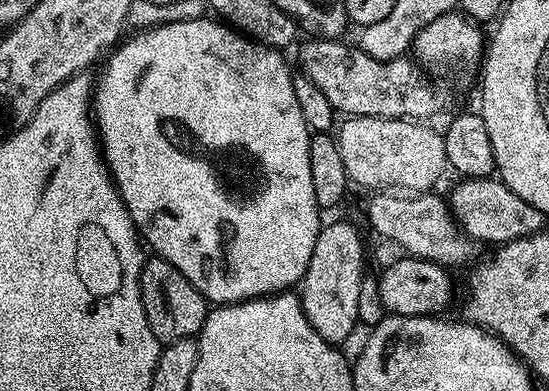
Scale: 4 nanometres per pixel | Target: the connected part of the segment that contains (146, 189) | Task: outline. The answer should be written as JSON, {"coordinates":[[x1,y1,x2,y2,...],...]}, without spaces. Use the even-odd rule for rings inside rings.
{"coordinates":[[203,18,203,19,200,19,200,20,177,20,177,21,176,21,176,22,172,22,172,23,171,23,171,24,160,24,160,25,157,25,157,26,150,26,150,27,147,27,147,28,146,28,146,29,145,29,145,30,138,30,138,31,135,31,135,32,138,32,138,33,136,33,136,34,135,34,135,36,134,36,134,37,132,37,132,38,131,38,131,40,126,40,126,39,123,39,123,40,122,40,122,41,121,41,121,43,119,43,119,44,118,44,118,45,117,45,117,47,115,47,115,48,114,48,114,49,113,49,113,51,111,51,111,52,110,52,110,53,109,53,109,56,110,56,110,55,111,55,111,56,110,56,110,61,108,61,108,62,107,62,107,64,106,64,106,69,104,69,104,70,103,70,103,72,102,72,102,77,100,77,100,78,99,78,99,80,98,80,98,84,97,84,97,80,96,80,96,87,95,87,95,88,94,88,94,89,93,89,93,92,92,92,92,116,93,116,93,119,94,119,94,120,95,120,95,121,96,121,96,136,97,136,97,139,98,139,98,140,99,140,99,141,100,141,100,155,101,155,101,157,102,157,102,159,103,159,103,161,104,161,104,163,105,163,105,165,106,165,106,167,107,167,107,168,109,168,109,169,110,169,110,177,112,177,112,179,114,179,114,185,116,185,116,186,117,186,117,187,118,187,118,193,119,193,119,194,120,194,120,198,121,198,121,199,122,199,122,201,123,201,123,202,124,202,124,206,125,206,125,207,126,207,126,209,127,209,127,210,128,210,128,214,129,214,129,215,130,215,130,217,131,217,131,218,132,218,132,222,133,222,133,223,134,223,134,227,135,227,135,228,137,228,137,230,138,230,138,235,139,235,139,237,141,237,141,239,142,239,142,240,143,240,143,241,145,241,145,243,146,243,146,244,147,244,147,245,148,245,148,248,149,248,149,244,148,244,148,243,150,243,150,248,151,248,151,249,150,249,150,248,149,248,149,251,150,251,150,252,151,252,151,253,153,253,153,255,155,255,155,256,163,256,163,258,164,258,164,259,166,259,166,260,167,260,167,261,168,261,168,262,172,262,172,266,176,266,176,270,180,270,180,274,184,274,184,278,188,278,188,282,192,282,192,286,196,286,196,290,200,290,200,294,201,294,201,295,202,295,202,296,204,296,204,297,206,297,206,299,207,299,207,301,209,301,209,303,210,303,210,304,211,304,211,305,214,305,214,306,221,306,221,305,223,305,223,304,240,304,240,303,242,303,242,301,244,301,244,300,257,300,257,299,258,299,258,297,260,297,260,296,268,296,268,295,271,295,271,294,273,294,273,293,275,293,275,292,284,292,284,291,287,291,287,290,290,290,290,289,293,289,293,288,294,288,294,287,295,287,295,285,297,285,297,284,298,284,298,283,299,283,299,281,301,281,301,279,302,279,302,276,303,276,303,275,304,275,304,274,305,274,305,272,306,272,306,271,307,271,307,270,308,270,308,266,309,266,309,265,310,265,310,259,311,259,311,258,312,258,312,246,316,246,316,238,317,238,317,237,318,237,318,233,319,233,319,231,320,231,320,223,319,223,319,224,318,224,318,215,320,215,320,209,319,209,319,206,318,206,318,203,317,203,317,202,316,202,316,192,315,192,315,191,314,191,314,190,312,190,312,166,311,166,311,165,310,165,310,159,309,159,309,158,308,158,308,150,309,150,309,149,310,149,310,138,311,138,311,135,312,135,312,133,311,133,311,131,310,131,310,129,309,129,309,128,307,128,307,127,306,127,306,123,305,123,305,122,304,122,304,114,300,114,300,102,296,102,296,90,295,90,295,89,294,89,294,76,293,76,293,75,292,75,292,71,291,71,291,72,290,72,290,68,289,68,289,66,288,66,288,65,286,65,286,60,285,60,285,58,284,58,284,57,282,57,282,56,285,56,285,55,283,55,283,53,282,53,282,52,281,52,281,51,279,51,279,49,276,49,276,48,268,48,268,47,266,47,266,45,264,45,264,44,259,44,259,43,257,43,257,42,255,42,255,41,253,41,253,40,251,40,251,39,249,39,249,38,247,38,247,37,246,37,246,36,245,36,245,35,243,35,243,33,241,33,241,32,239,32,239,31,237,31,237,30,235,30,235,29,233,29,233,28,231,28,231,27,229,27,229,26,227,26,227,25,226,25,226,24,225,24,225,23,222,23,222,22,219,22,219,21,218,21,218,20,217,20,217,19,214,19,214,18]]}

